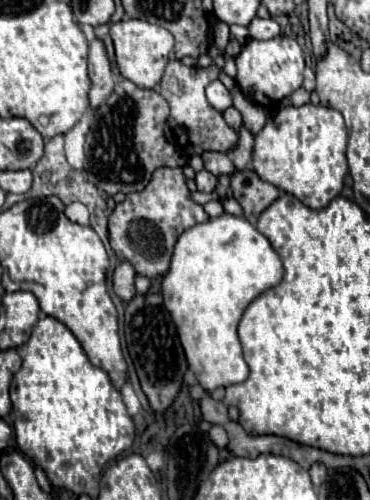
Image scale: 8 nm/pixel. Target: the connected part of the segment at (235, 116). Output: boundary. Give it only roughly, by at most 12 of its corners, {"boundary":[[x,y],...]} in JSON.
{"boundary":[[234,106],[224,112],[224,120],[236,132],[242,126],[240,112]]}

